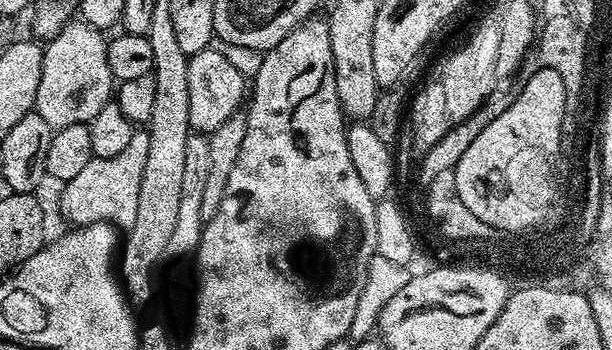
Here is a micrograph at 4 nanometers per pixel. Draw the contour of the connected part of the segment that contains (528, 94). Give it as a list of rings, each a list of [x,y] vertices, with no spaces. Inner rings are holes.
[[[543,67],[540,72],[530,77],[522,86],[522,94],[514,104],[495,117],[493,121],[470,144],[456,164],[459,194],[466,208],[472,206],[474,214],[480,214],[481,220],[497,231],[500,226],[519,228],[524,222],[540,218],[546,204],[550,204],[550,167],[552,150],[556,150],[560,123],[563,122],[566,108],[566,89],[562,77],[554,68]]]

